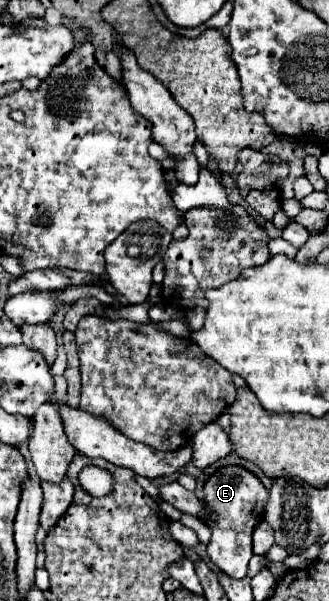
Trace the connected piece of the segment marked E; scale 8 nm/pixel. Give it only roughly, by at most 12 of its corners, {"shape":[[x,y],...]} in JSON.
{"shape":[[243,466],[207,478],[211,562],[245,578],[269,490]]}

